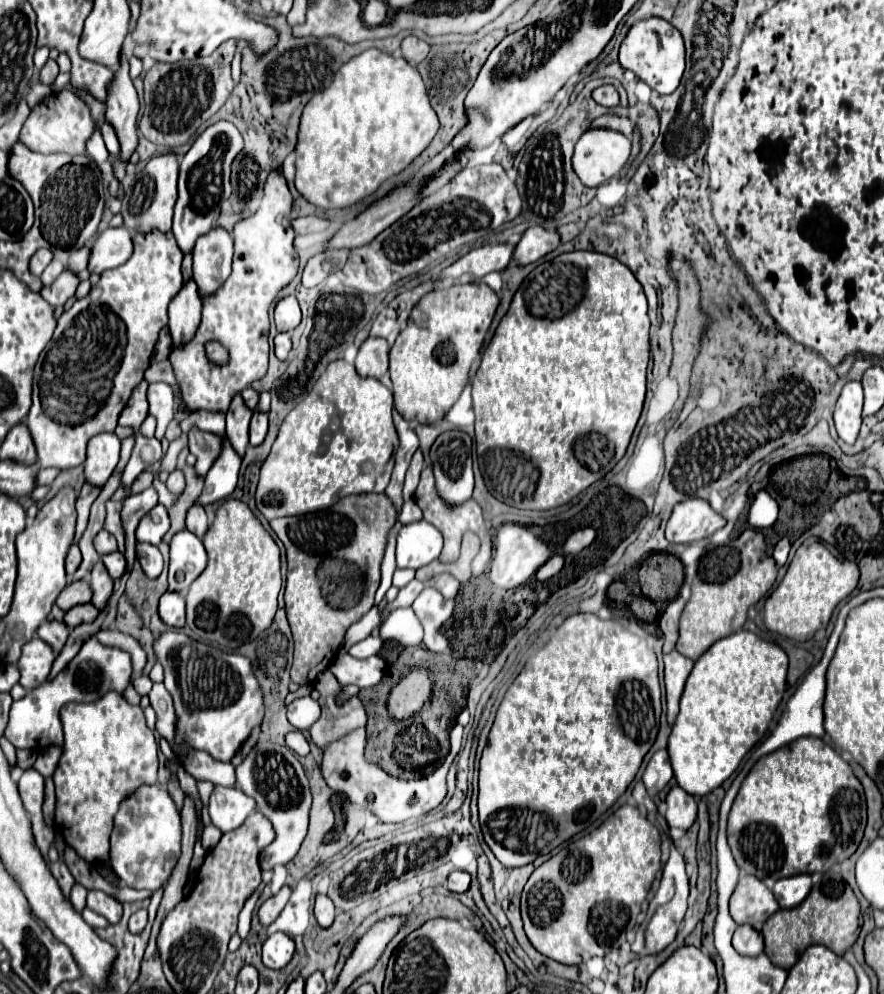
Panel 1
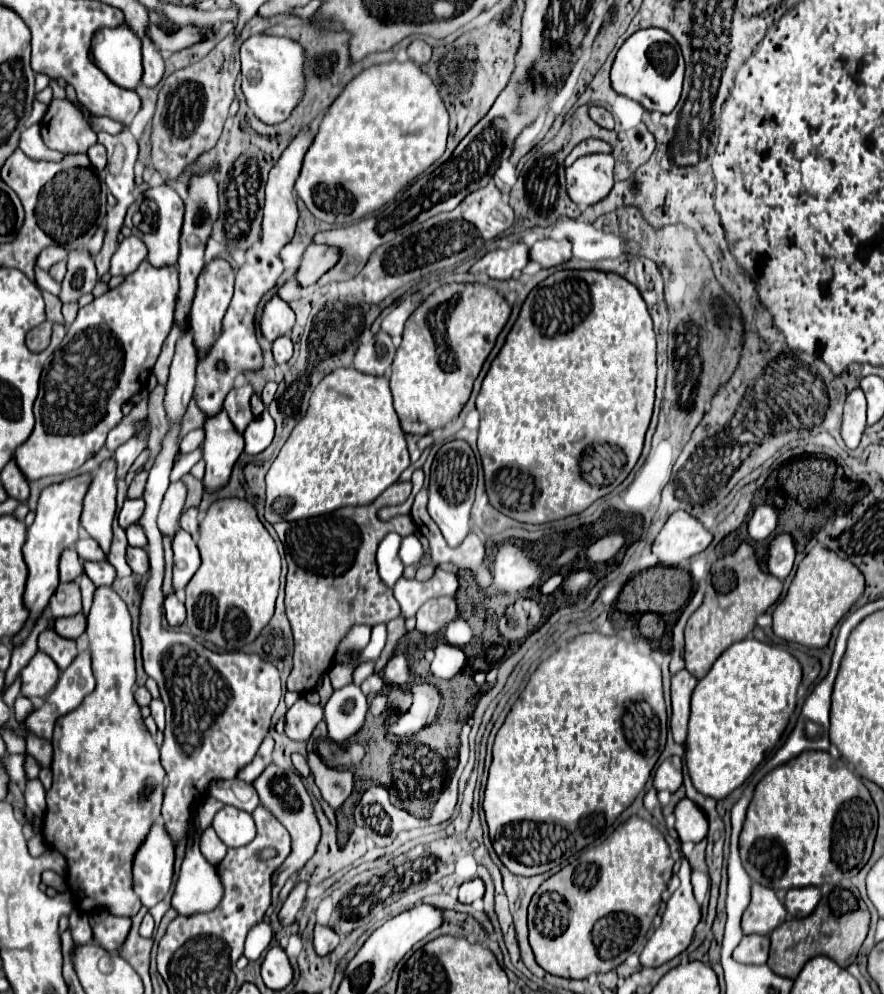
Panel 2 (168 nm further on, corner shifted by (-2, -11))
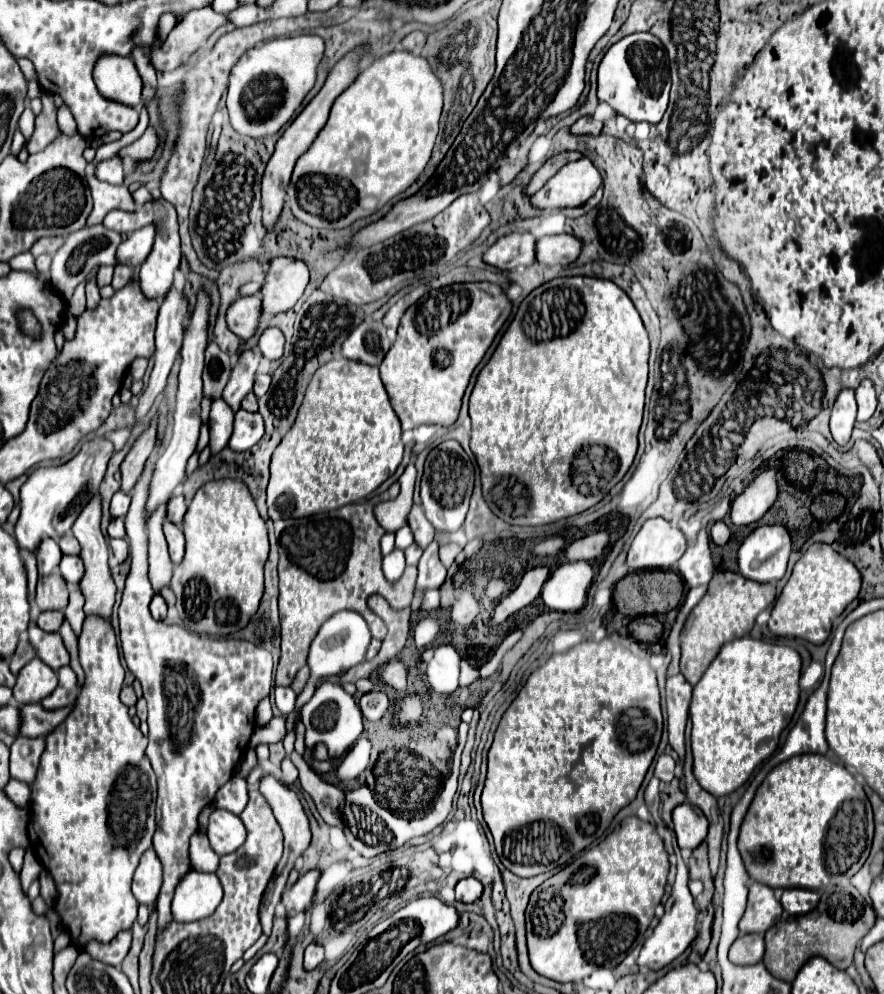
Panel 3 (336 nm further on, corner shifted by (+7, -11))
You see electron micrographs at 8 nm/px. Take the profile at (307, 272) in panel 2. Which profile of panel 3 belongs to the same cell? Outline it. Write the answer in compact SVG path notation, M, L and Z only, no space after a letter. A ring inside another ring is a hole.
M288 256L274 258L270 262L266 284L262 286L264 314L290 310L304 294L308 280L310 272L302 260L294 260Z

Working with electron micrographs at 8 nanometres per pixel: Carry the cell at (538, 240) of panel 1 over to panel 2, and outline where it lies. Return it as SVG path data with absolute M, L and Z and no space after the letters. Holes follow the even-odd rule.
M539 240L531 246L531 260L539 262L543 268L555 268L571 260L571 242L569 240Z

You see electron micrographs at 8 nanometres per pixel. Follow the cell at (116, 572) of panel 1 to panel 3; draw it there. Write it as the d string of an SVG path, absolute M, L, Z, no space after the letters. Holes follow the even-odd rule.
M64 556L60 562L60 574L66 582L78 584L80 576L84 576L84 562L80 560L80 556Z

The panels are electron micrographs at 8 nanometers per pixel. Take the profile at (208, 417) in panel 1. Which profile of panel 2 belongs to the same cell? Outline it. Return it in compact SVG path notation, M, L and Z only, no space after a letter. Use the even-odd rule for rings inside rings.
M225 410L205 422L205 432L207 436L203 444L203 460L207 462L207 470L205 462L201 460L193 466L191 474L199 480L205 474L203 484L213 492L227 484L233 464L243 452L243 434L237 432Z

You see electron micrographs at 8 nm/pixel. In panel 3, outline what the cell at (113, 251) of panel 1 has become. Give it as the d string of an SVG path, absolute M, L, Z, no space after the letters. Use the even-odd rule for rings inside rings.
M146 226L146 228L132 232L116 250L118 264L126 262L132 268L140 266L146 260L146 256L150 254L152 242L154 242L154 226Z

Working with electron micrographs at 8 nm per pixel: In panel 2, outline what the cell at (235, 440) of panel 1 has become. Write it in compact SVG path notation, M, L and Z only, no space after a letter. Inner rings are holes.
M245 384L241 388L233 388L227 398L225 398L225 404L223 408L227 410L231 422L235 424L235 428L239 432L243 432L243 428L247 428L249 420L253 420L253 414L251 414L251 406L249 406L249 400L253 396L253 386L251 384Z

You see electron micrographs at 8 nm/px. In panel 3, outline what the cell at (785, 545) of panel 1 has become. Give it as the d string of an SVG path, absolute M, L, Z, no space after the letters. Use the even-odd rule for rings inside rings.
M784 526L756 528L738 550L740 574L754 582L778 582L788 564L792 540Z

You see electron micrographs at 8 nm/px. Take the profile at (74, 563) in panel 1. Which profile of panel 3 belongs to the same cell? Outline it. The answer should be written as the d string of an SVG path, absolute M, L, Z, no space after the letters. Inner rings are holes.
M42 540L40 548L36 552L36 558L38 558L38 574L40 576L48 576L54 570L58 570L60 560L62 560L62 550L60 550L58 542Z

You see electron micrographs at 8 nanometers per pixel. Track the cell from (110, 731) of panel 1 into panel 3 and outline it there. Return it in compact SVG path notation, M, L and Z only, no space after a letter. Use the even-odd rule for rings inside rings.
M86 616L80 634L80 664L86 674L82 692L66 720L46 736L46 748L32 784L28 840L36 858L56 882L56 912L60 914L62 924L70 930L72 944L82 950L92 938L110 942L120 930L130 928L136 920L138 902L132 896L130 882L140 856L152 846L152 834L156 828L156 776L144 754L148 740L142 736L140 728L134 726L128 708L120 700L124 668L120 664L116 632L110 620Z

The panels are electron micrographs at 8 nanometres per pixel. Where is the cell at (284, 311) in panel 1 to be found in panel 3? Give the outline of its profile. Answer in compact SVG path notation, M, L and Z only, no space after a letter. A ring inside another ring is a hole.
M240 296L226 314L228 326L234 334L248 340L256 334L262 318L262 304L260 296Z

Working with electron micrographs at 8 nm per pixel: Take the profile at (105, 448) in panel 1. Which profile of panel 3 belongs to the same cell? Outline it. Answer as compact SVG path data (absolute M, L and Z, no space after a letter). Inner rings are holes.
M100 494L92 496L92 500L84 506L84 510L80 512L80 516L76 518L72 532L78 538L80 546L82 546L82 554L80 558L84 560L86 566L86 574L80 582L82 594L86 596L86 604L84 604L84 612L86 614L98 614L98 616L106 616L110 618L112 614L112 606L114 606L114 594L116 594L116 586L114 580L110 576L109 554L110 546L106 541L102 530L100 530L100 520L102 520L102 498Z

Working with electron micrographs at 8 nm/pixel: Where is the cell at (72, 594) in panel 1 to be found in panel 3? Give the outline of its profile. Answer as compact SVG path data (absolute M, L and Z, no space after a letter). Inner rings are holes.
M52 572L52 576L40 578L36 588L36 606L40 612L46 610L64 610L68 604L68 588L62 580L60 572Z

